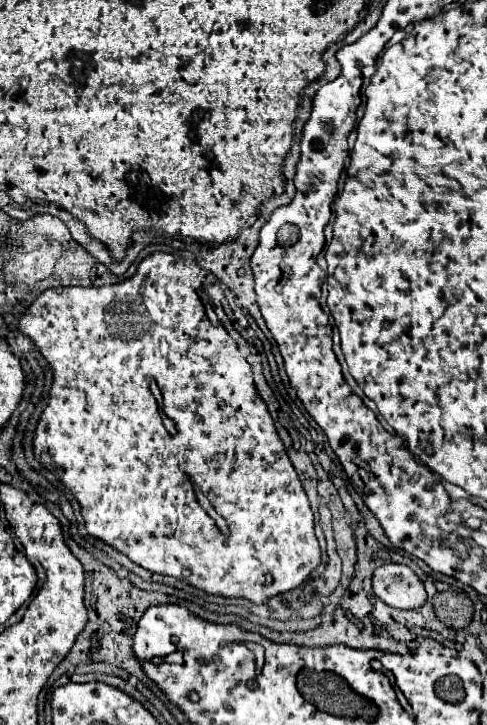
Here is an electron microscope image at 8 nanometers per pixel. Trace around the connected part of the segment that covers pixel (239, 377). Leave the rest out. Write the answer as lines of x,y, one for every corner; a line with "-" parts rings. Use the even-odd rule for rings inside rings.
155,252
147,256
141,264
139,270
133,278
123,280
113,286
103,286
103,288
83,288
83,286
67,286
67,288
49,288
45,290
29,308
29,314
25,312
21,316
19,330
27,334
35,346
41,350
41,354
47,358
47,362
53,368
53,388
51,388
51,398
41,414
39,426
35,430
35,452
49,452
55,464
63,468
61,482
71,488
73,496
81,504
81,514
85,518
87,532
95,538
101,538
109,546
117,548
123,552
129,560
135,564
157,572
157,574
167,574
175,576
179,580
185,580
187,584
205,590
207,594
221,594
229,598
247,598
255,604
265,604
271,596
287,592
291,588
297,588
311,570
317,568
321,560
321,548
317,544
315,532
313,532
313,512
309,508
307,494
299,482
299,476
287,458
287,452
283,448
281,438
275,432
273,420
265,408
265,402
255,390
253,378
251,378
251,366
247,364
245,356
241,354
237,346
237,336
231,336
231,332
225,328
225,318
215,320
207,314
207,280
205,274
201,272
199,264
195,262
195,256
191,252
185,254
165,254
165,252
-
149,378
153,378
163,394
163,404
165,404
165,414
171,418
175,424
175,436
167,434
163,420
159,418
159,408
157,402
149,390
-
195,492
203,492
215,512
227,522
229,534
223,534
215,520
201,508

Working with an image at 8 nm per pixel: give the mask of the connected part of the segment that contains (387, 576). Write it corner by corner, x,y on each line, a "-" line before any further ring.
385,564
373,574
373,592
385,604
399,610
415,610
427,602
423,582
405,564

